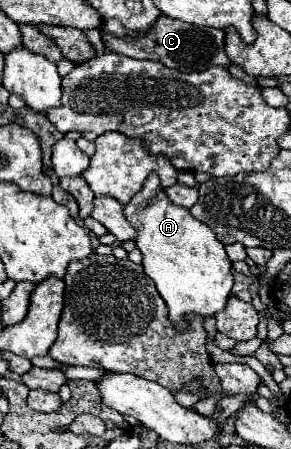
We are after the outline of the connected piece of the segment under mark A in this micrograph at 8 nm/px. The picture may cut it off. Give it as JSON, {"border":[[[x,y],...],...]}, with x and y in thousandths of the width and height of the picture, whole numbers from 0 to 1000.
{"border":[[[533,385],[512,390],[505,408],[491,412],[491,421],[430,457],[430,483],[443,488],[443,497],[471,510],[471,555],[491,568],[491,599],[505,608],[512,621],[526,621],[546,657],[560,661],[560,670],[574,675],[581,688],[581,715],[608,728],[608,733],[643,733],[649,724],[649,702],[684,702],[684,706],[739,706],[746,697],[759,697],[780,679],[780,666],[794,657],[794,639],[801,639],[801,608],[794,608],[794,581],[766,555],[766,541],[739,528],[739,519],[711,506],[691,501],[670,483],[656,483],[649,465],[595,457],[567,425],[546,412],[546,394]]]}

